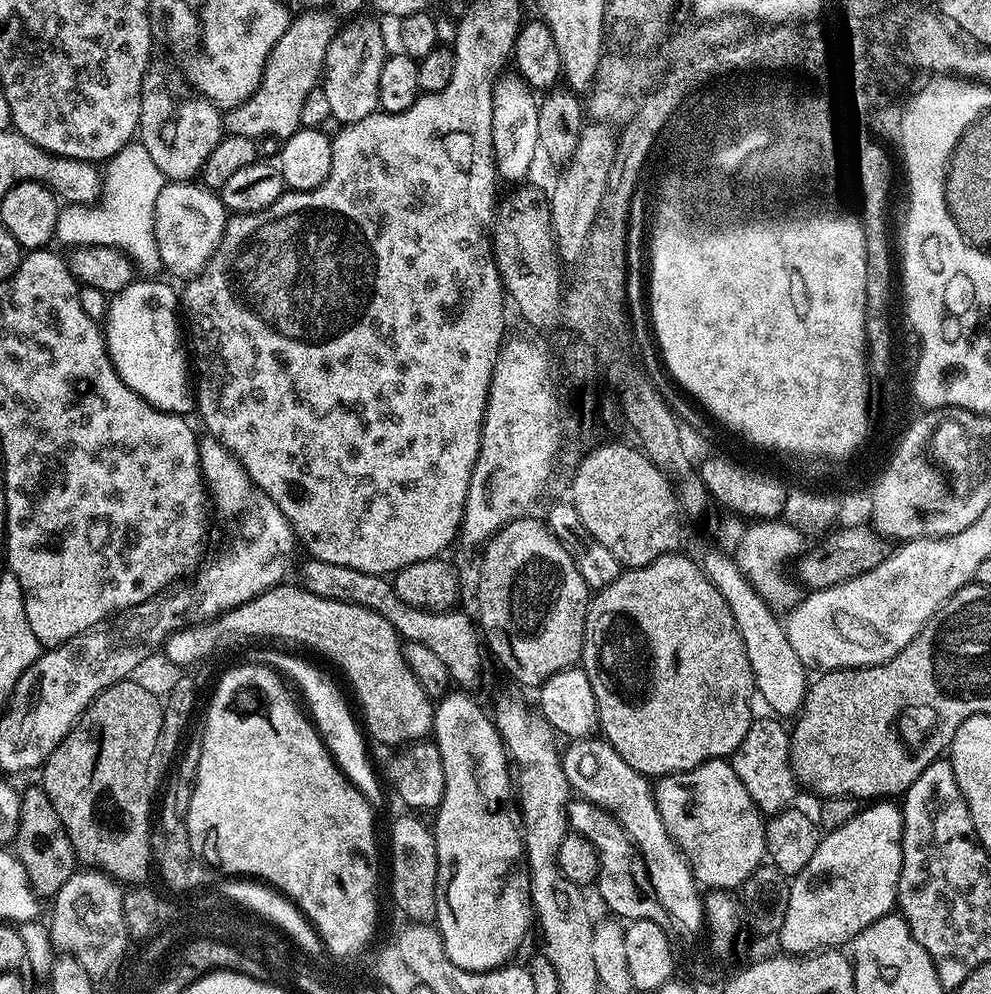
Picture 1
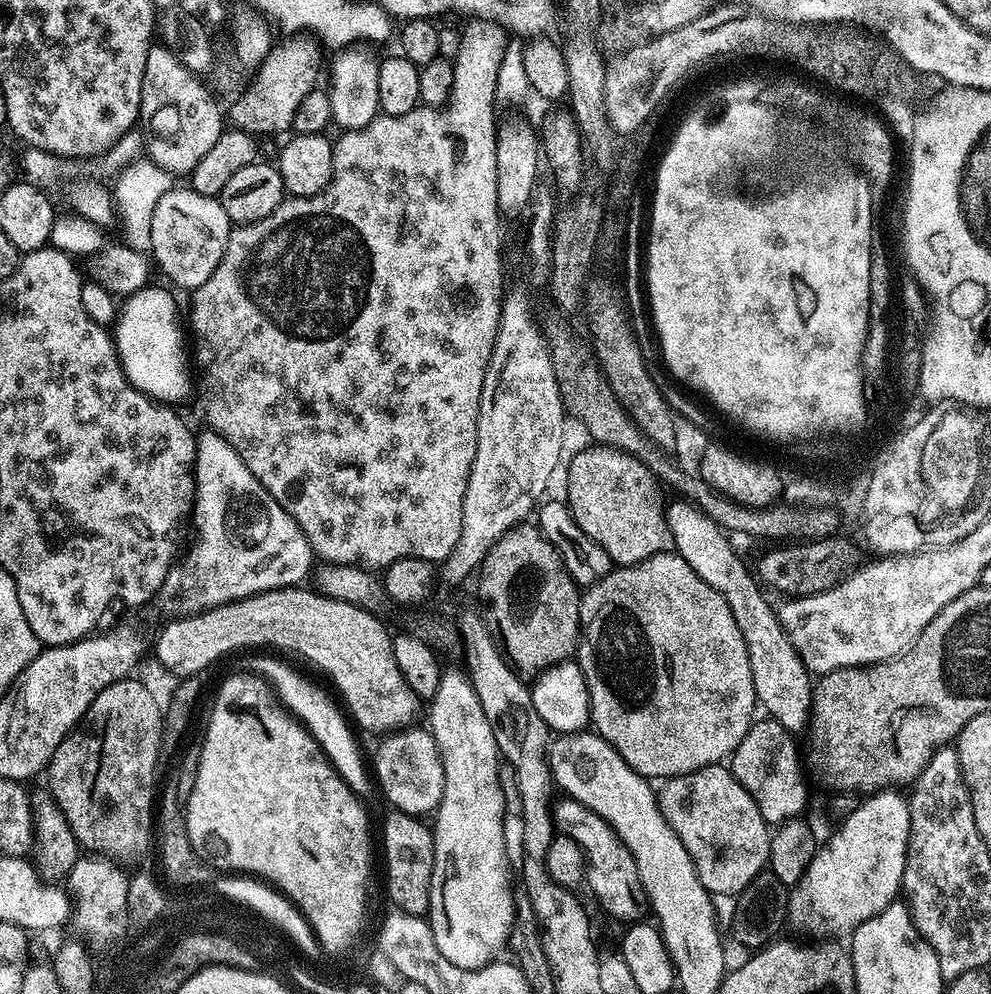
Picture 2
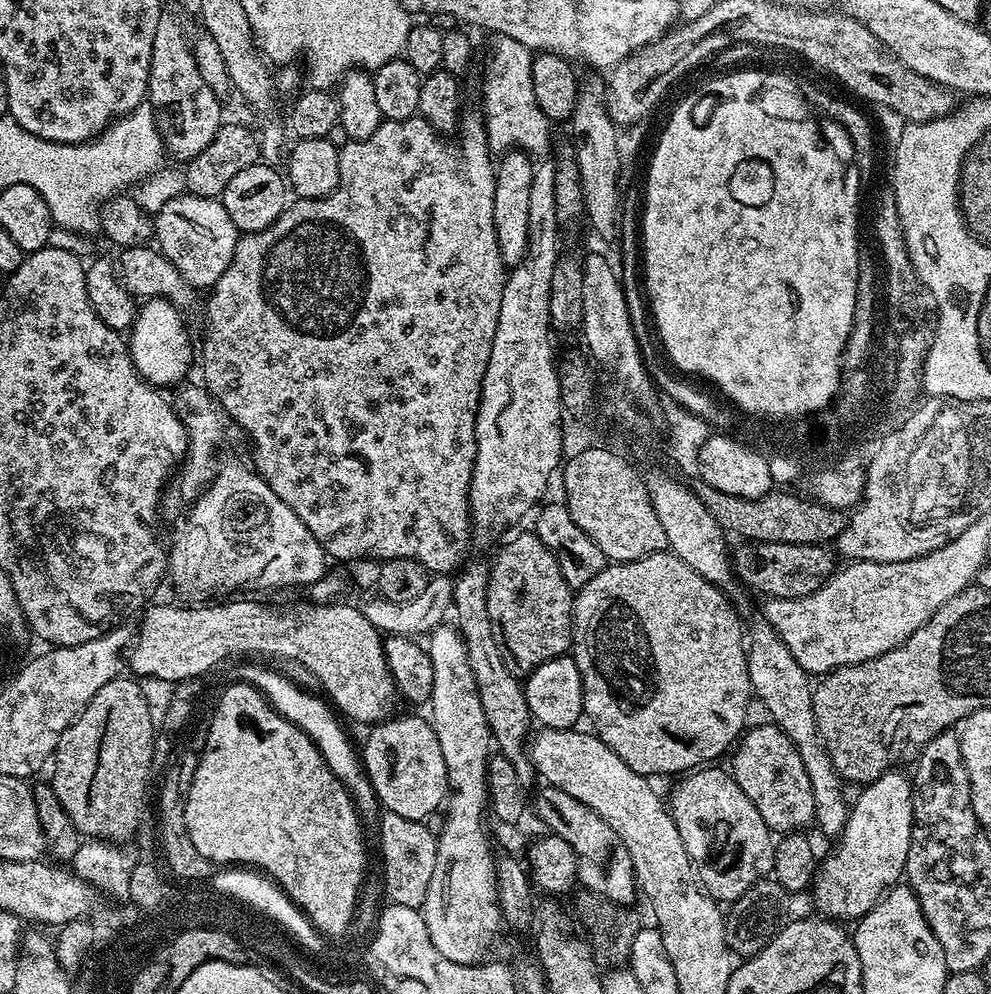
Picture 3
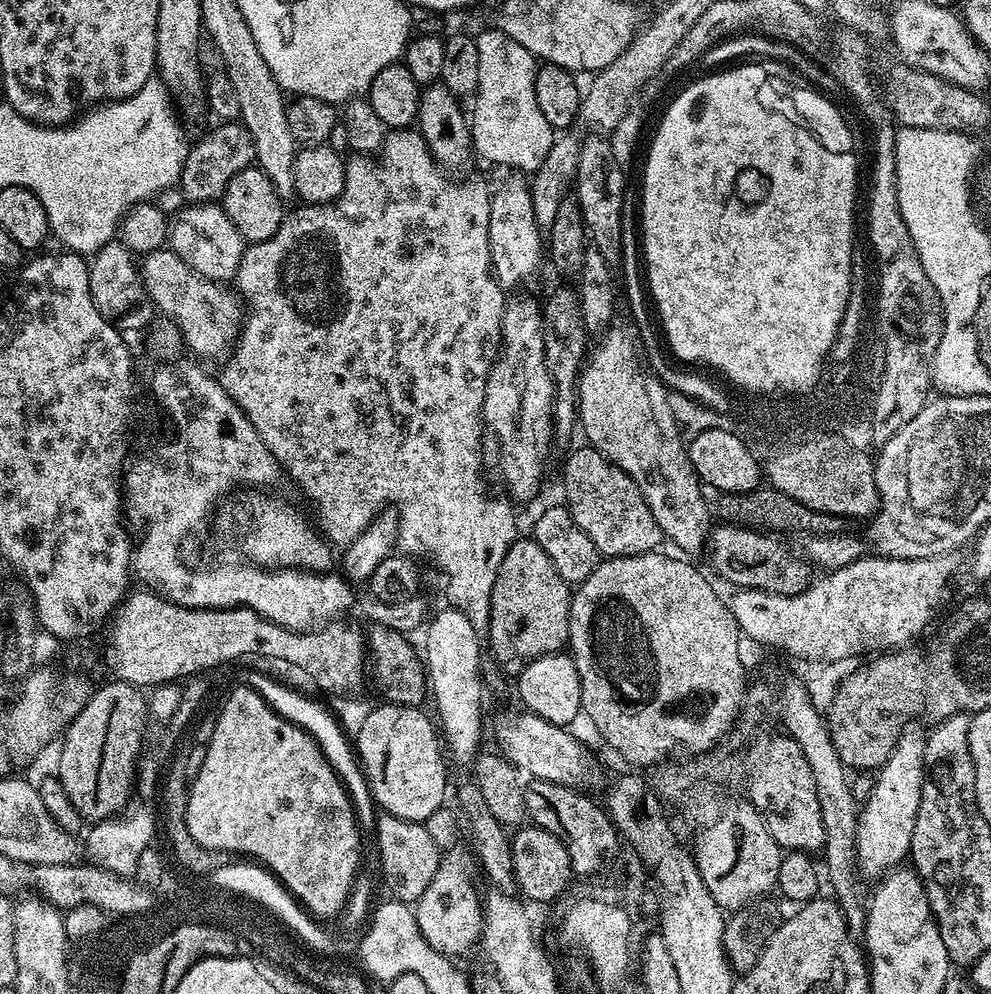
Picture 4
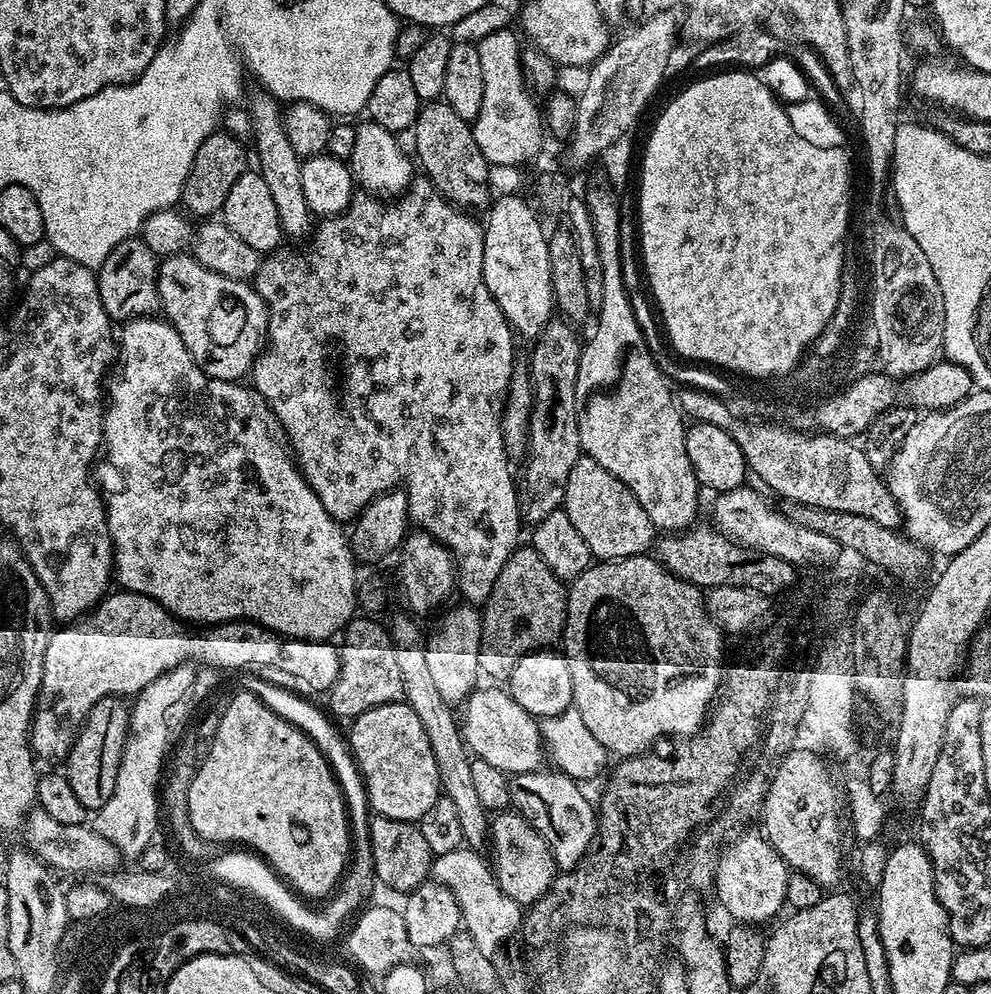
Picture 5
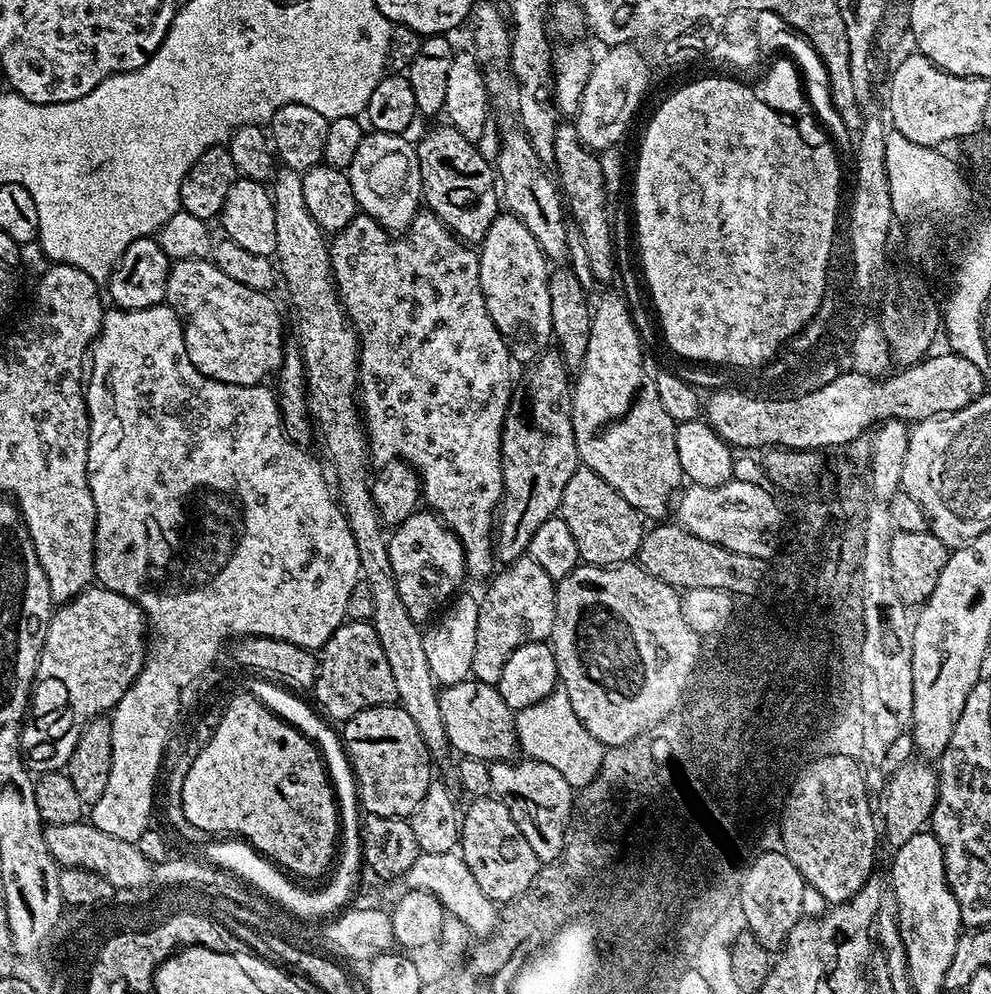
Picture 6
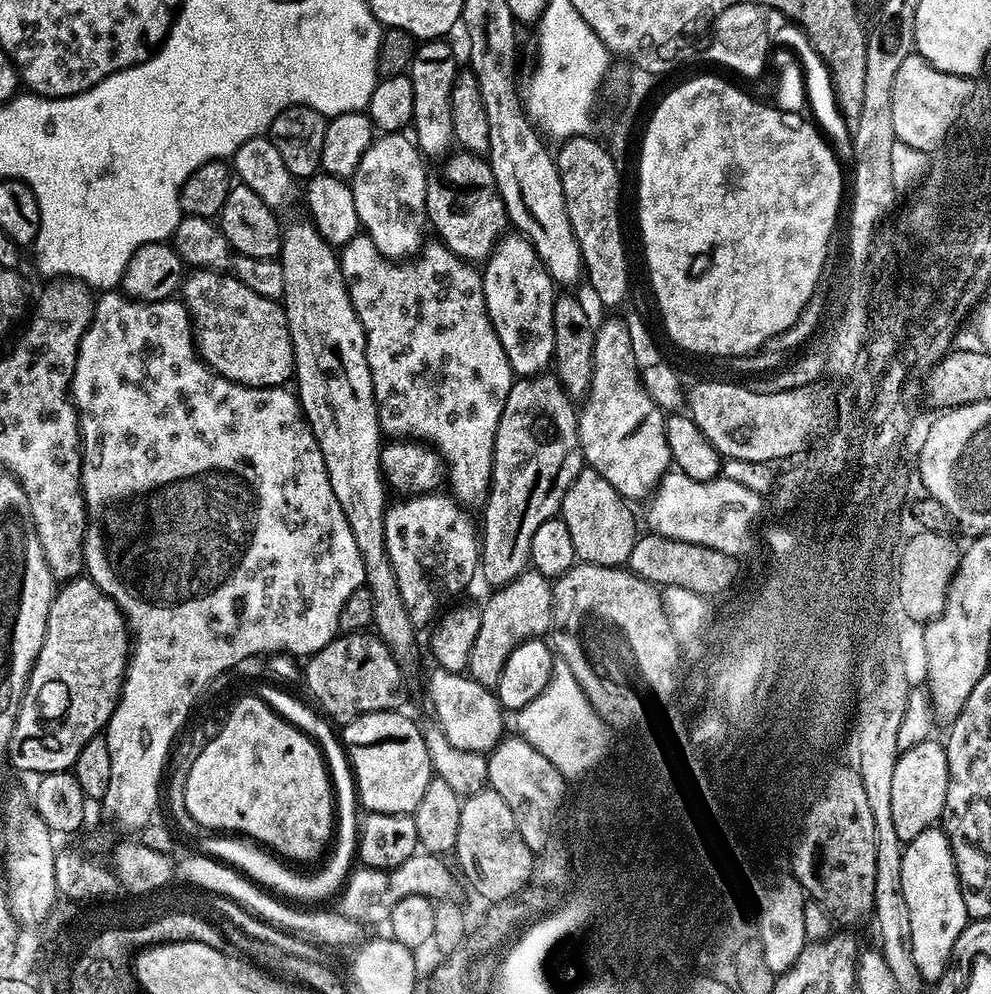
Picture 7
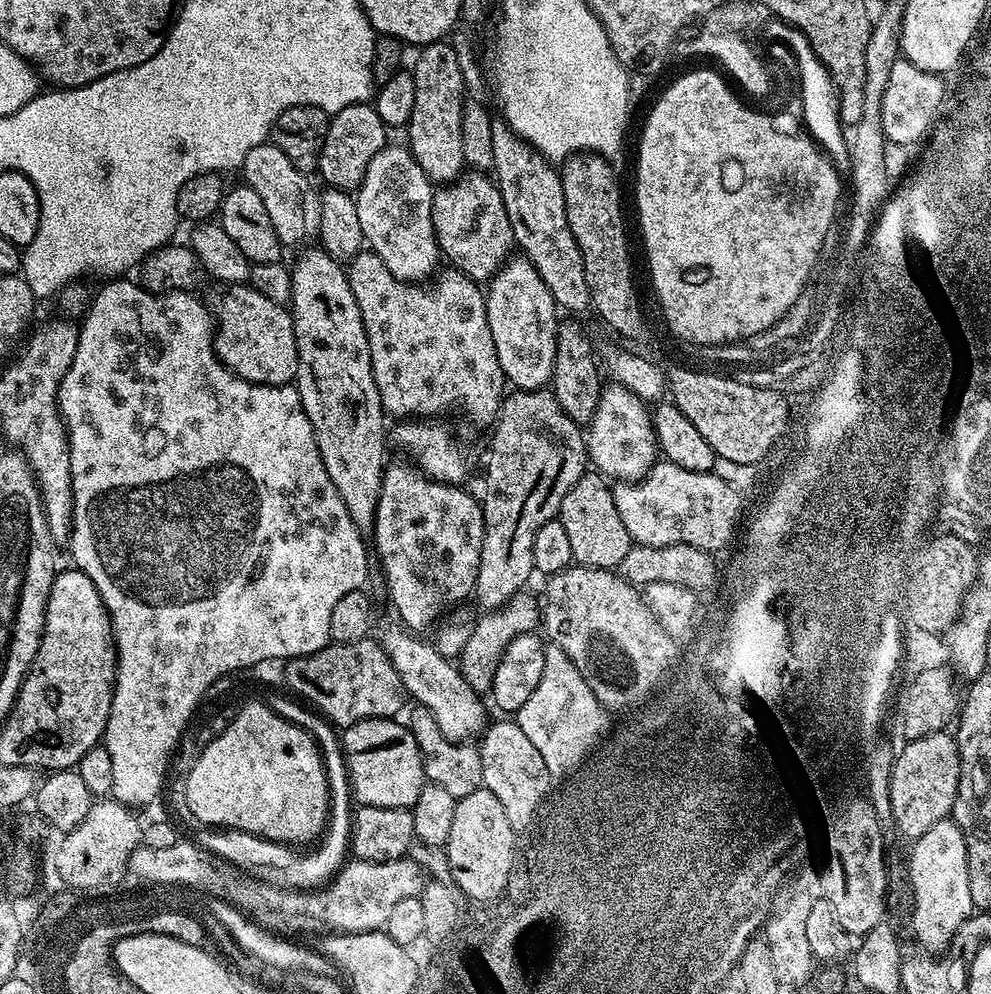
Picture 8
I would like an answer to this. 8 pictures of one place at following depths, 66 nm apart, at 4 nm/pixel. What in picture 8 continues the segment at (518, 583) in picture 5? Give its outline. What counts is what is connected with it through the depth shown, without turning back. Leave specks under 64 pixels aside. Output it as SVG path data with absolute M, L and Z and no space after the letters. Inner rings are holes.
M528 590L520 592L514 598L507 600L502 607L485 611L484 616L481 615L477 619L474 634L470 634L466 646L460 651L458 657L460 676L477 694L491 693L496 667L509 642L519 636L526 636L537 631L542 620L542 612L538 607L537 597L535 600L530 592Z

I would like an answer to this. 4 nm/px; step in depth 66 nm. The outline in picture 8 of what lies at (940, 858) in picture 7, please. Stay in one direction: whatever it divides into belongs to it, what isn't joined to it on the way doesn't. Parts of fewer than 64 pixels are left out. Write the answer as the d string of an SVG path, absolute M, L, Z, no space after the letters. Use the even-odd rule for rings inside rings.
M949 818L934 822L934 826L930 826L930 830L917 838L911 847L912 858L909 862L907 859L906 874L912 878L912 894L916 898L912 908L912 928L924 947L921 949L940 954L957 939L959 927L974 912L966 838L956 821Z

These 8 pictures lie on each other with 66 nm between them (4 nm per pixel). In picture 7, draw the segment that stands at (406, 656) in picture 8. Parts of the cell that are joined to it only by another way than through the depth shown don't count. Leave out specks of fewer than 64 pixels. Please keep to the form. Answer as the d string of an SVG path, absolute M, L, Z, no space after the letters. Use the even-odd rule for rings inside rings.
M433 667L424 688L432 703L435 723L450 746L458 750L487 754L500 743L505 735L504 716L493 689L482 686L471 676L458 672L447 672L445 668Z

